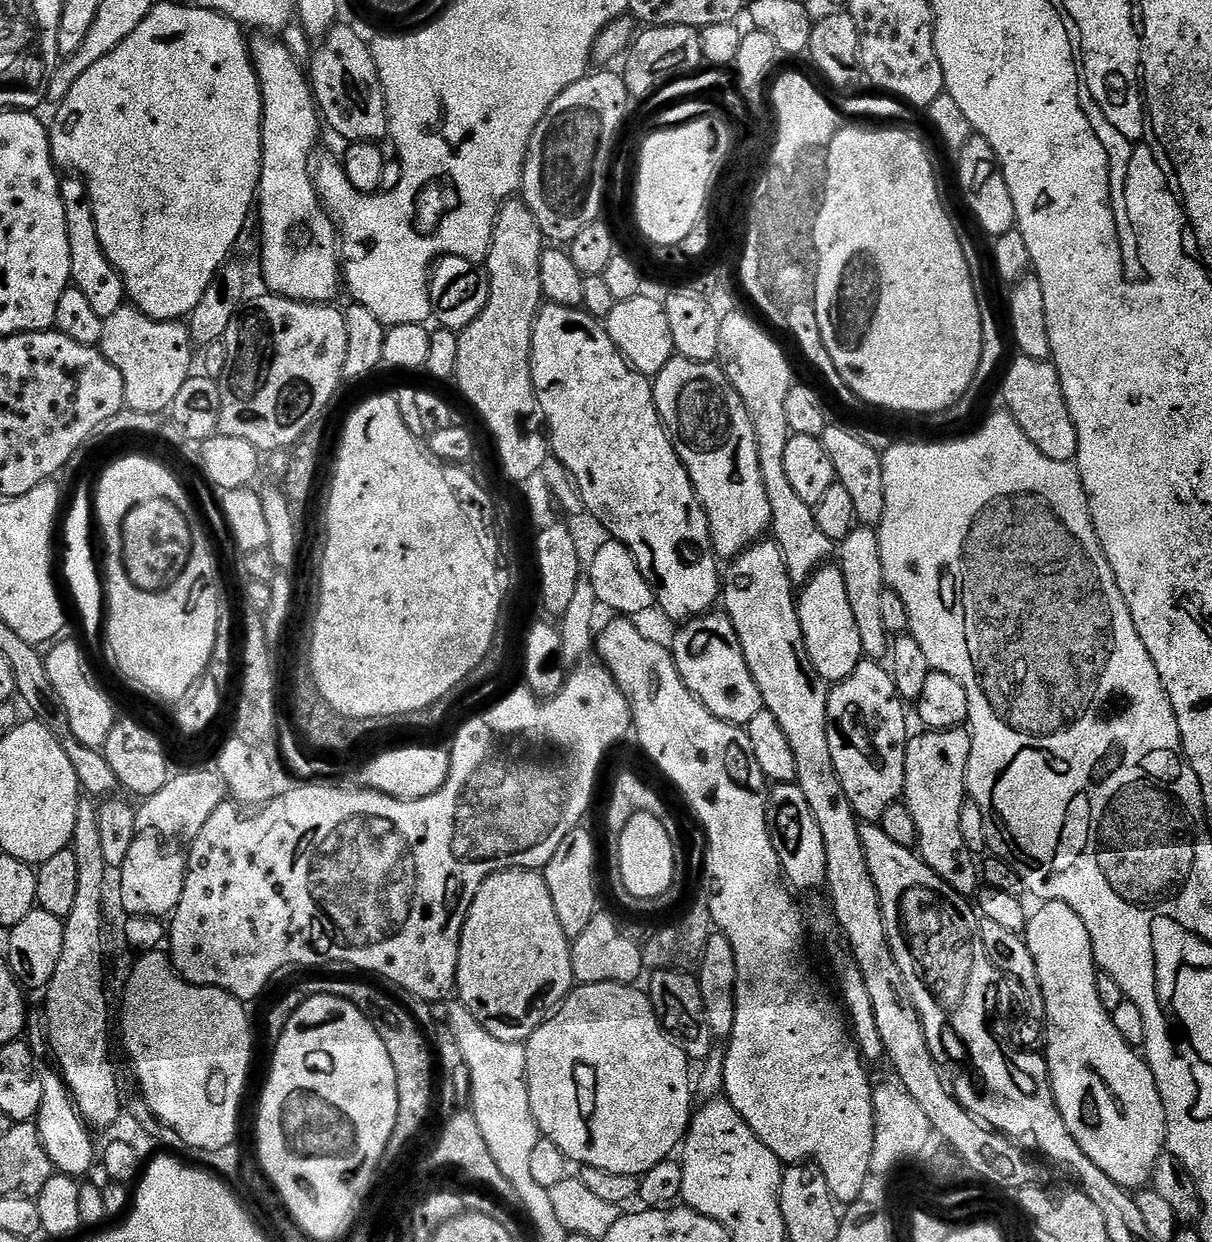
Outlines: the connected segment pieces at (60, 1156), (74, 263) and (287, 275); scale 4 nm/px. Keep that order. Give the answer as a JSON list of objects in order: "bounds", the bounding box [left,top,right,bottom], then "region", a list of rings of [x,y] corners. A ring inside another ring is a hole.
[{"bounds":[34,1071,98,1178],"region":[[[45,1071],[42,1075],[42,1106],[34,1121],[37,1130],[42,1138],[42,1146],[46,1148],[46,1154],[53,1169],[65,1176],[84,1178],[91,1170],[92,1163],[98,1160],[98,1144],[92,1141],[93,1133],[85,1124],[76,1104],[64,1085],[64,1077],[59,1071]]]},{"bounds":[60,178,126,320],"region":[[[79,178],[61,179],[60,197],[66,210],[66,234],[70,238],[70,266],[72,267],[72,284],[90,302],[90,307],[105,320],[115,314],[119,308],[125,307],[126,293],[124,283],[118,270],[106,258],[102,250],[102,242],[98,238],[98,226],[94,222],[94,210],[88,200],[88,188]]]},{"bounds":[250,40,342,304],"region":[[[268,40],[251,41],[250,56],[254,61],[256,77],[260,80],[260,96],[264,100],[264,121],[260,129],[262,130],[262,170],[260,171],[260,186],[258,189],[258,212],[260,208],[260,268],[264,271],[264,280],[268,283],[267,291],[277,296],[284,296],[287,300],[301,300],[304,304],[327,304],[335,301],[336,291],[342,288],[342,261],[338,255],[338,229],[332,222],[331,216],[324,211],[324,205],[320,203],[320,198],[316,194],[316,188],[312,184],[311,163],[314,153],[317,151],[316,139],[320,136],[322,129],[322,117],[316,107],[316,99],[312,96],[312,86],[309,77],[302,69],[296,65],[294,57],[288,53],[288,48],[284,44],[271,44]],[[305,228],[308,236],[312,239],[312,245],[304,248],[300,240],[296,240],[296,231]]]}]

